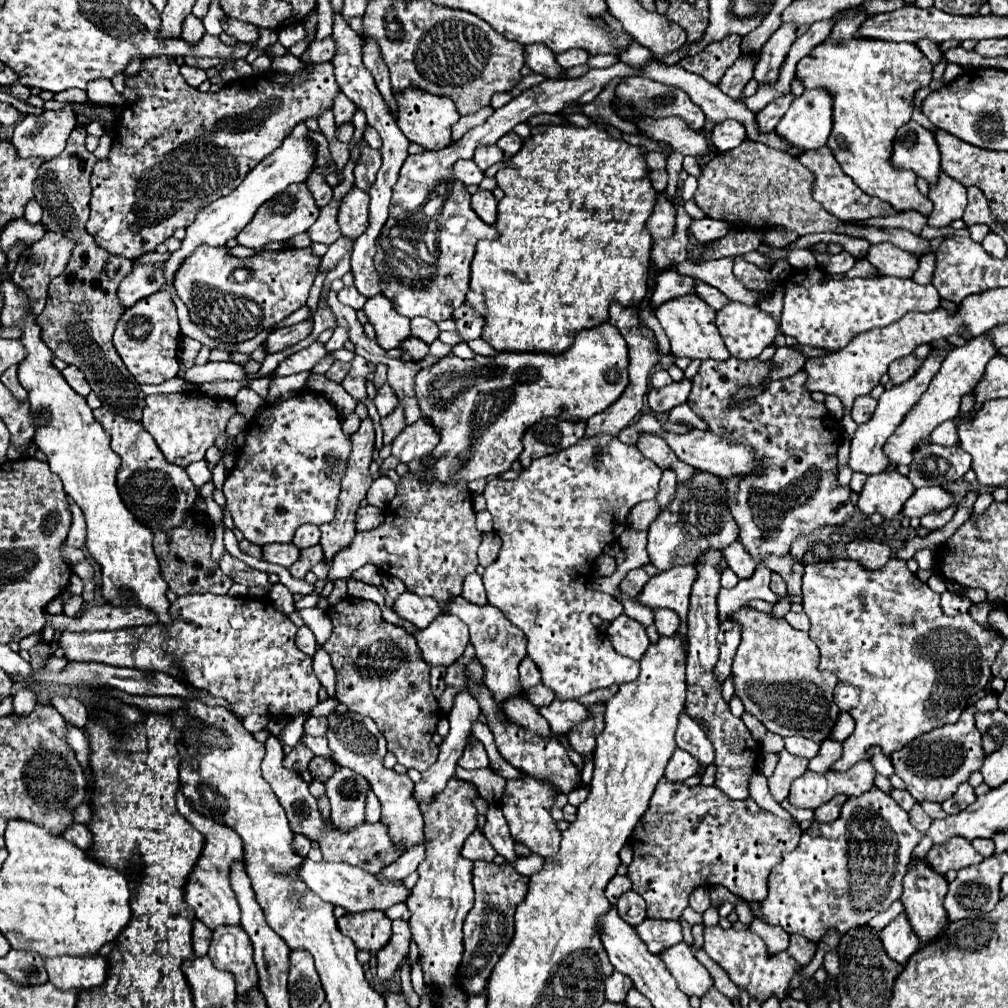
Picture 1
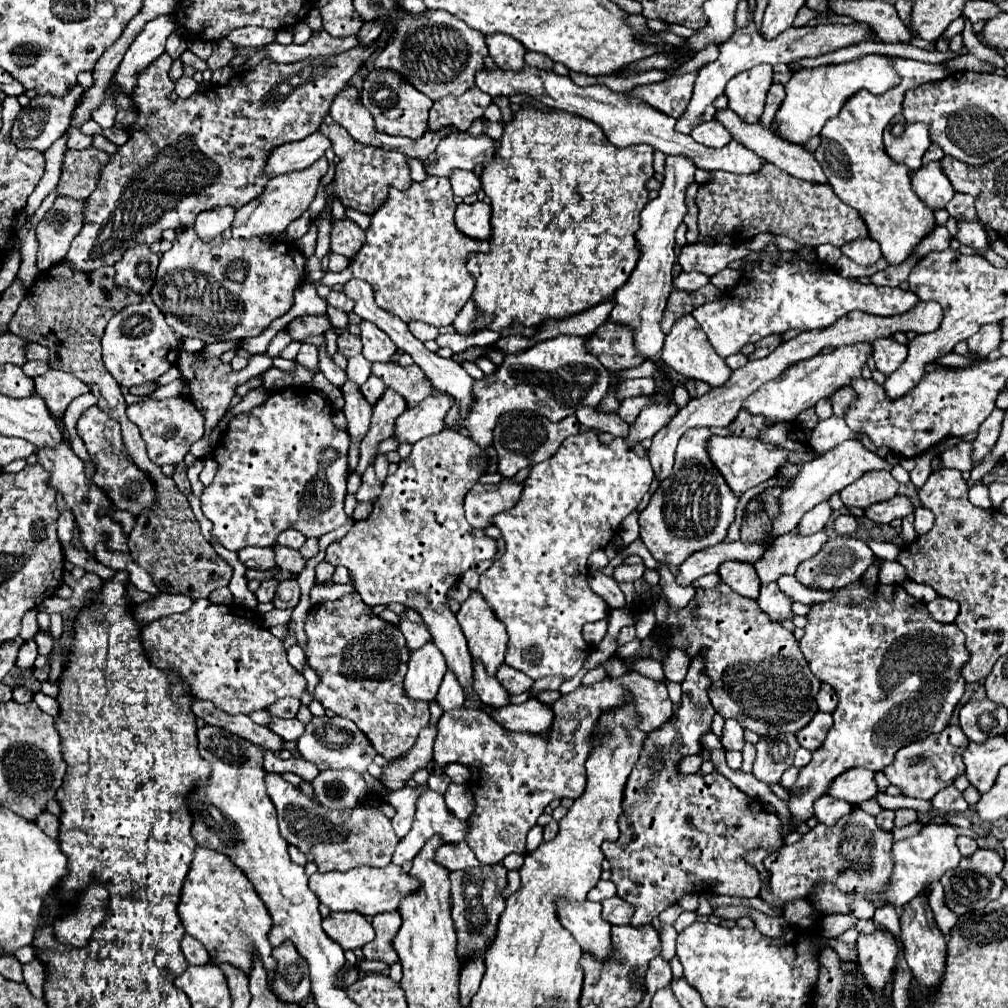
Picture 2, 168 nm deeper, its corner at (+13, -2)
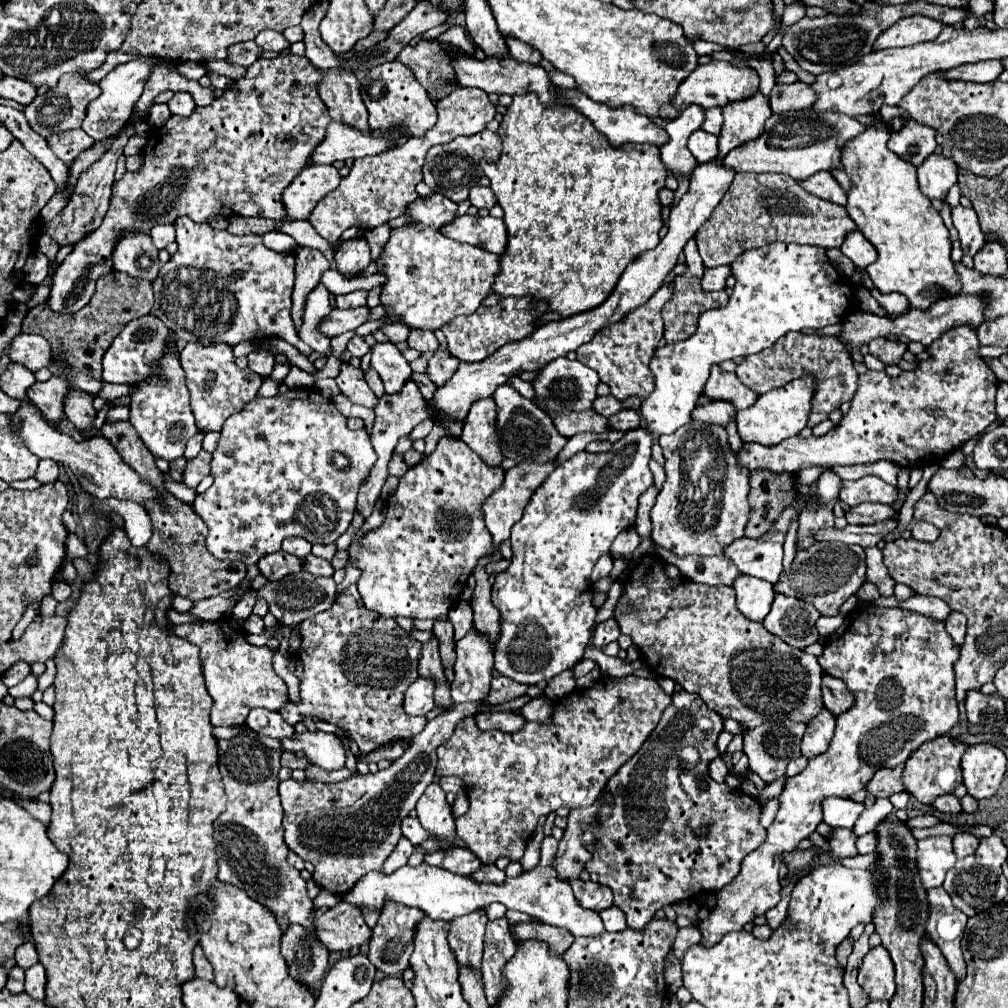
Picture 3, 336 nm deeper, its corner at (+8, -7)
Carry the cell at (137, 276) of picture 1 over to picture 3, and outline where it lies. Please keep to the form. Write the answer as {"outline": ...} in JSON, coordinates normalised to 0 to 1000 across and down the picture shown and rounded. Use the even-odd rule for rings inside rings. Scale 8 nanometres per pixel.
{"outline":[[[133,229],[115,243],[113,267],[123,269],[135,277],[153,279],[157,275],[159,265],[161,259],[157,257],[157,247],[151,243],[149,233]]]}

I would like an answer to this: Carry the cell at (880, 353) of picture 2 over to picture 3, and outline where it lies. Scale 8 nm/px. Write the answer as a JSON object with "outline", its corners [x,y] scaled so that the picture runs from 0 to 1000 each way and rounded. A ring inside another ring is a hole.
{"outline":[[[865,336],[861,342],[863,350],[873,356],[877,362],[889,362],[895,358],[895,352],[901,348],[901,342],[891,336]]]}

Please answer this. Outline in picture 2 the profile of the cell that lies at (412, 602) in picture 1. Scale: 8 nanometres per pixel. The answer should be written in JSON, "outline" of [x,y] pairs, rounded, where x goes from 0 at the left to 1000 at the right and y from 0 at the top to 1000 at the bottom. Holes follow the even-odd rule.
{"outline":[[[408,603],[402,609],[398,609],[396,623],[404,635],[406,645],[416,645],[416,641],[422,641],[428,635],[428,629],[420,619],[420,613],[416,613],[416,609]]]}

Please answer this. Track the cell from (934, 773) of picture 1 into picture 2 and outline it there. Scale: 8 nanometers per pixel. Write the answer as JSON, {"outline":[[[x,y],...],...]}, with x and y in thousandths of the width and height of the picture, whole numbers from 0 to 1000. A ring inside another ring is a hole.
{"outline":[[[939,720],[932,728],[922,728],[918,734],[904,736],[896,744],[890,746],[888,756],[876,764],[876,768],[882,772],[884,778],[892,780],[898,790],[904,792],[914,792],[914,794],[924,794],[932,784],[943,780],[949,770],[957,766],[955,758],[955,746],[961,738],[961,732],[951,724],[951,720]],[[941,764],[941,770],[936,772],[936,768]]]}

